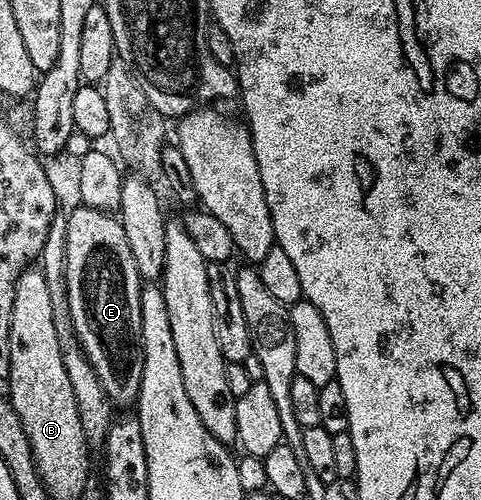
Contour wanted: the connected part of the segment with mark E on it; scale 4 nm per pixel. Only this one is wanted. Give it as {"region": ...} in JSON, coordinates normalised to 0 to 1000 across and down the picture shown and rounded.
{"region":[[[168,412],[156,418],[139,442],[137,566],[156,670],[200,742],[222,798],[245,814],[285,808],[291,754],[299,746],[291,666],[291,602],[299,566],[287,556],[283,522],[274,522],[274,496],[266,490],[266,474],[258,474],[252,436],[204,416]]]}

